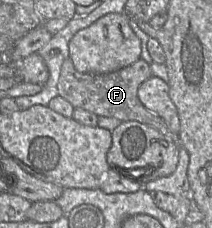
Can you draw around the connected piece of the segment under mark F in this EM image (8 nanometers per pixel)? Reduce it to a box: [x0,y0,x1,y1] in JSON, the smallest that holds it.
[58,58,180,146]

